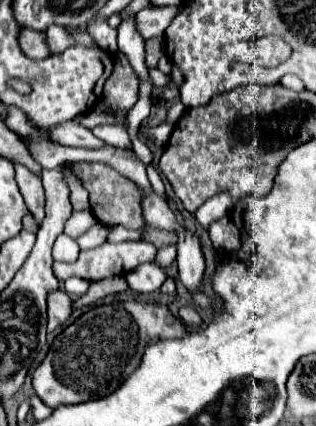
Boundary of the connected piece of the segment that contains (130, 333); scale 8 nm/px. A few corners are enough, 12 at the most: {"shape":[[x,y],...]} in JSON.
{"shape":[[163,304],[81,314],[35,368],[51,408],[115,392],[189,330]]}

